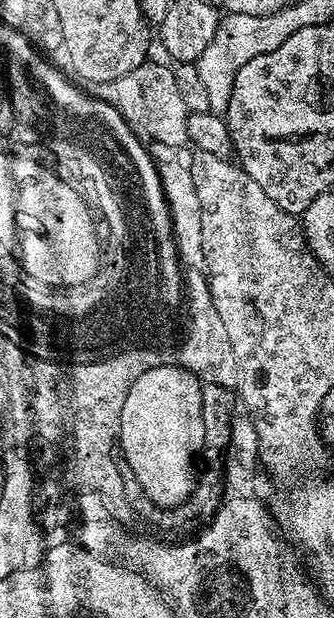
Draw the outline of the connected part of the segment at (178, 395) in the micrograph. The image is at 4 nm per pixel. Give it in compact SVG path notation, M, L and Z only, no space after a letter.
M183 367L151 368L141 374L141 379L131 387L125 406L121 406L118 451L125 461L126 471L135 475L140 488L138 491L161 508L177 507L190 498L191 491L195 488L195 455L204 451L206 438L202 414L203 389L200 377Z

